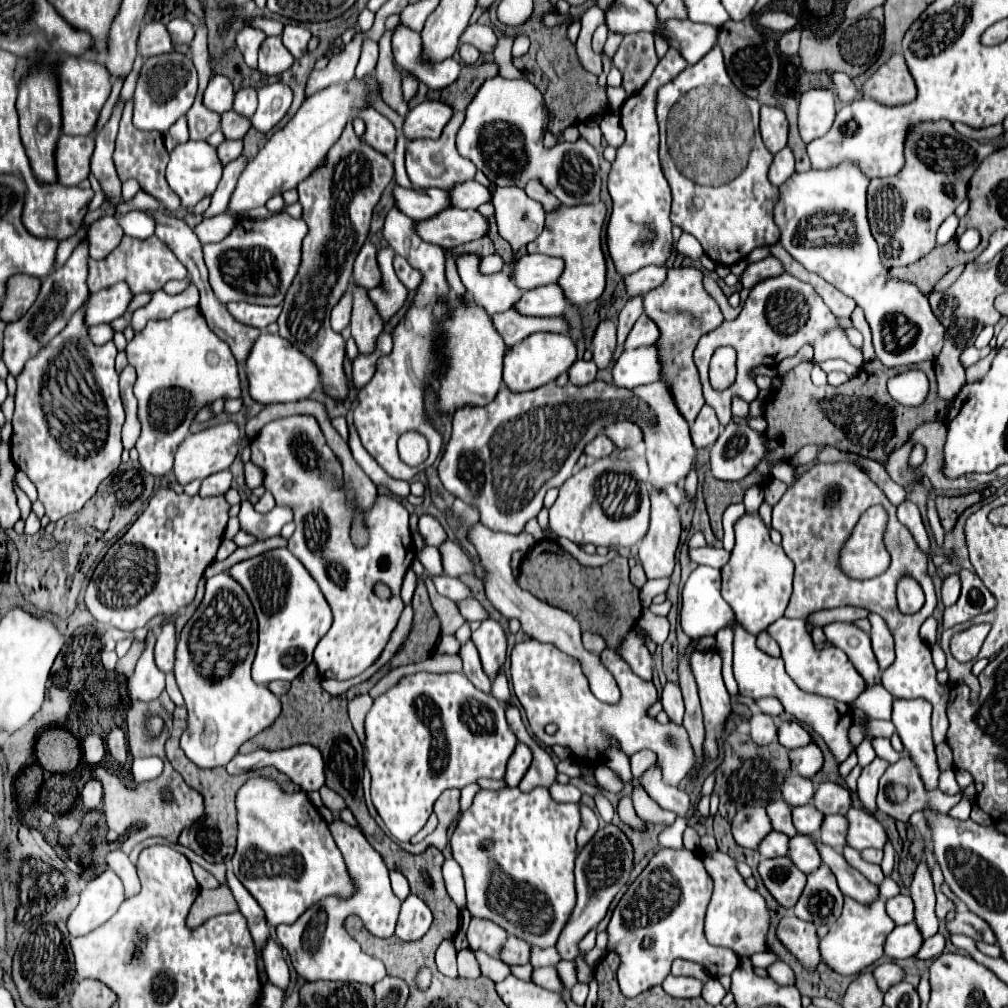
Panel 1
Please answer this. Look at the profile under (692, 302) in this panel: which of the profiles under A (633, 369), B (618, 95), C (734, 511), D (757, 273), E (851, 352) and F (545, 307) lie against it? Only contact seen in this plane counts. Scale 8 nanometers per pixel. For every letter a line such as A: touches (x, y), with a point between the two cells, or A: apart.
A: touches (658, 361)
B: apart
C: apart
D: apart
E: touches (698, 375)
F: apart

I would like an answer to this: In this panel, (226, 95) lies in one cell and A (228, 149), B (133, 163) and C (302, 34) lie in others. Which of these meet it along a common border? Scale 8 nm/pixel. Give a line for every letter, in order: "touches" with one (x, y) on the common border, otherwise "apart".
A: apart
B: apart
C: apart

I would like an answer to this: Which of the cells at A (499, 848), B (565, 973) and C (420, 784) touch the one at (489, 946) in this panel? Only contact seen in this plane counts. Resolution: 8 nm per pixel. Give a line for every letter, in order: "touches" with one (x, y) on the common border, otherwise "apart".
A: touches (493, 922)
B: apart
C: apart

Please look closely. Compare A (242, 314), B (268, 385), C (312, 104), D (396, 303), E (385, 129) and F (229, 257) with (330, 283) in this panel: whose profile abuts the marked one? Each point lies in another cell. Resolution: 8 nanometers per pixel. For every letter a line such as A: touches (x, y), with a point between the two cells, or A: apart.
A: touches (279, 313)
B: touches (303, 354)
C: touches (325, 154)
D: apart
E: touches (373, 147)
F: touches (300, 259)

